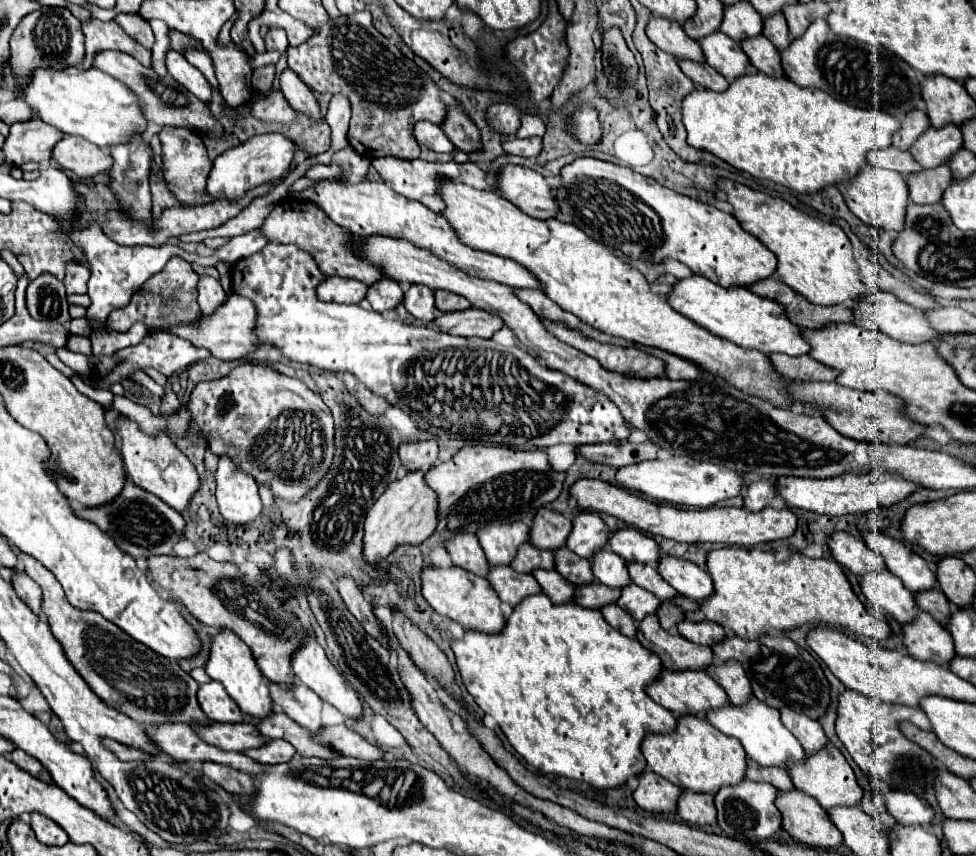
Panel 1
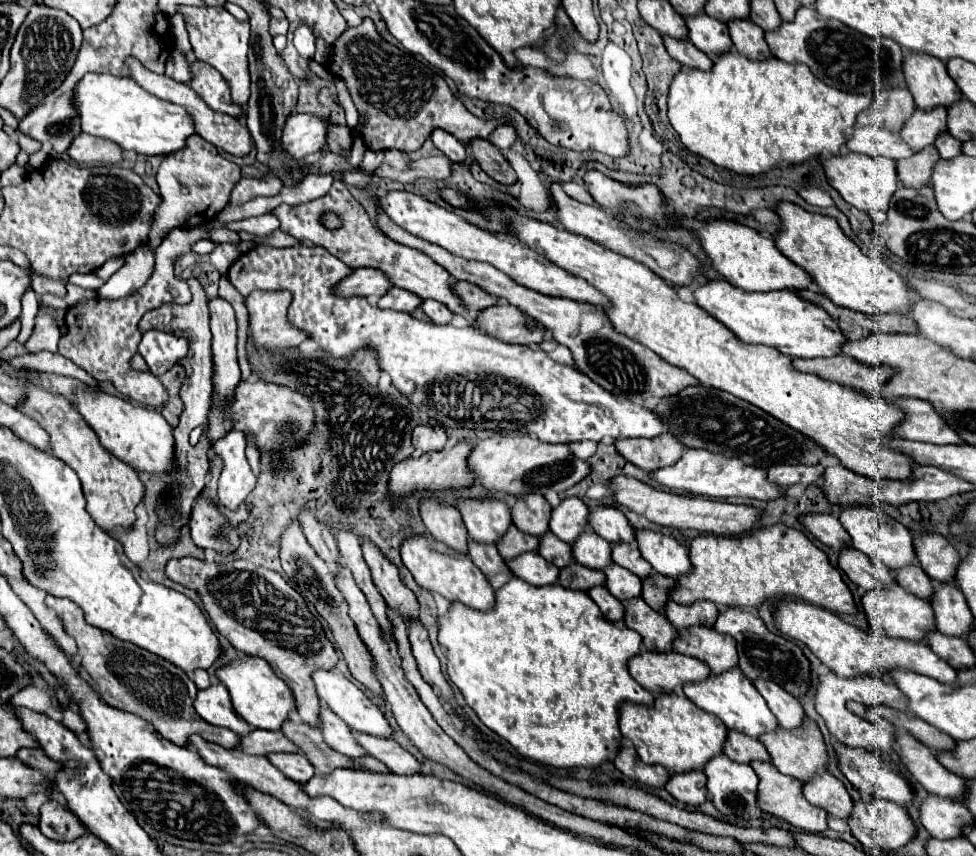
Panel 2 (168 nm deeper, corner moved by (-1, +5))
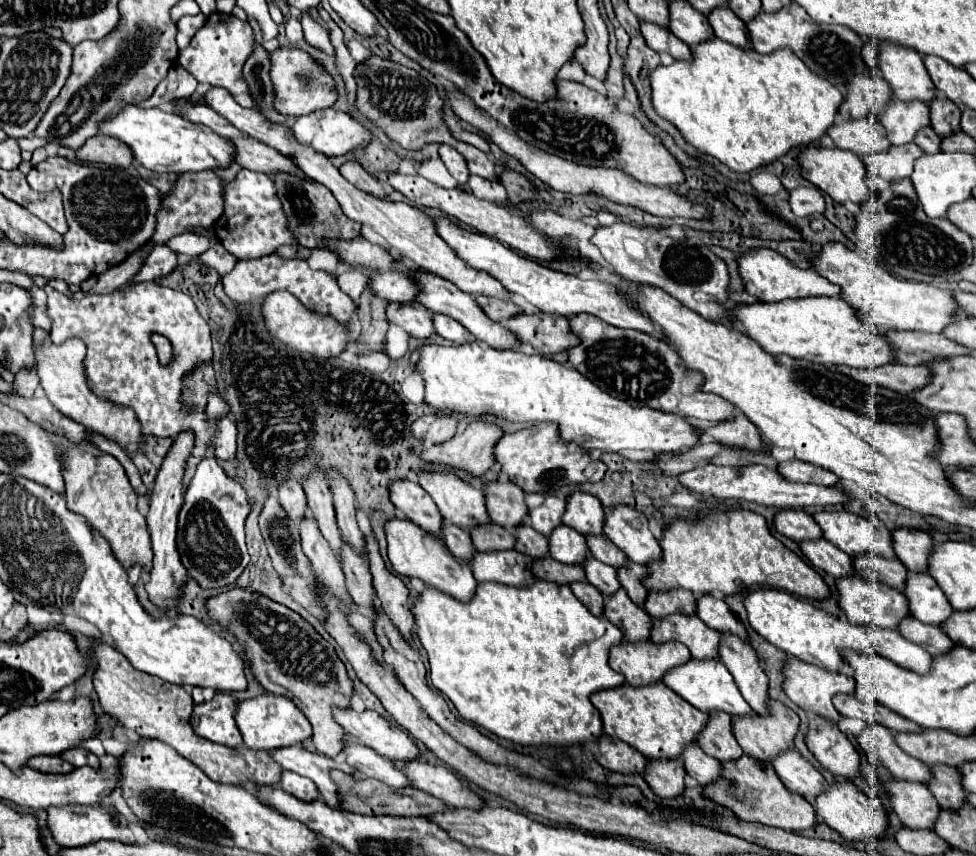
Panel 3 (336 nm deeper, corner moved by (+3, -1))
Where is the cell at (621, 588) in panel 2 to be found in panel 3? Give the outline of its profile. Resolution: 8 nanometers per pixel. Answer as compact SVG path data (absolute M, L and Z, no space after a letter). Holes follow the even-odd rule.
M589 558L583 564L583 568L585 568L585 574L587 574L587 582L593 584L603 596L611 596L621 588L619 578L615 578L615 568L601 564L595 558Z

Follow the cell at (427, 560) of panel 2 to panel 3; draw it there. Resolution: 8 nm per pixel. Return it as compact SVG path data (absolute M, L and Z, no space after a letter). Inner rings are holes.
M395 518L395 520L387 522L385 532L387 532L387 542L389 542L389 548L387 548L389 560L397 574L409 576L409 578L419 578L429 588L447 592L449 596L457 598L459 602L471 602L475 588L477 588L477 580L465 562L459 562L453 558L453 554L447 550L443 540L423 532L419 526L415 526L413 522L409 522L405 518Z

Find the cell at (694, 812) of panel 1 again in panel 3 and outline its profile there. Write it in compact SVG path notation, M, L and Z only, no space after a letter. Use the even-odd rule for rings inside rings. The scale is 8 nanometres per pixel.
M655 760L647 764L645 780L651 790L661 798L675 798L685 790L685 766L681 760Z

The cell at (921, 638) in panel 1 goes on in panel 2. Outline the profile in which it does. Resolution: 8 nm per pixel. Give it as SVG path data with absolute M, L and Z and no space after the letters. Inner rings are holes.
M897 584L893 588L877 588L877 590L867 592L861 598L861 604L863 604L863 610L865 610L871 626L875 630L881 628L887 636L921 642L921 640L925 640L925 636L929 632L935 630L935 618L931 614L931 604L923 598L917 598L917 596L905 592Z

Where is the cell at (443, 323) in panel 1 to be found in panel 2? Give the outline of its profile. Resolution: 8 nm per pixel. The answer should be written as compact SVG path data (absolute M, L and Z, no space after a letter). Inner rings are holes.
M507 302L491 306L487 308L487 312L479 312L475 326L479 330L491 332L493 336L499 336L499 340L503 342L525 346L541 344L547 332L541 328L539 322L531 320L527 314Z

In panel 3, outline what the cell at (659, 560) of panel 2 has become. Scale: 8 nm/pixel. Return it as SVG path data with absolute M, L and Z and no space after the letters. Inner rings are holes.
M615 506L613 512L607 514L603 532L627 554L631 562L649 566L651 562L659 562L663 558L661 546L651 534L645 514L629 506Z

